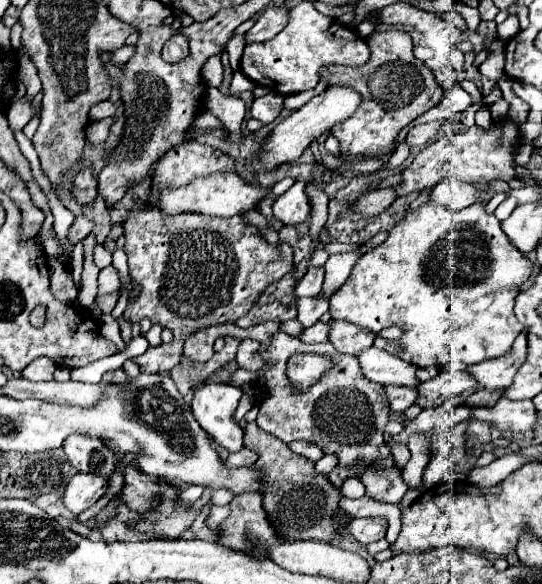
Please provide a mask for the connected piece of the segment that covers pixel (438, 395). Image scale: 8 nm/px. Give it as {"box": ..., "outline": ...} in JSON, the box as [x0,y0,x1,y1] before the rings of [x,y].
{"box":[414,370,474,410],"outline":[[[442,370],[436,378],[422,382],[418,386],[418,398],[414,404],[418,404],[422,410],[436,408],[444,400],[448,400],[450,396],[456,396],[456,394],[470,390],[470,388],[474,388],[474,382],[462,370],[454,370],[454,372]]]}

